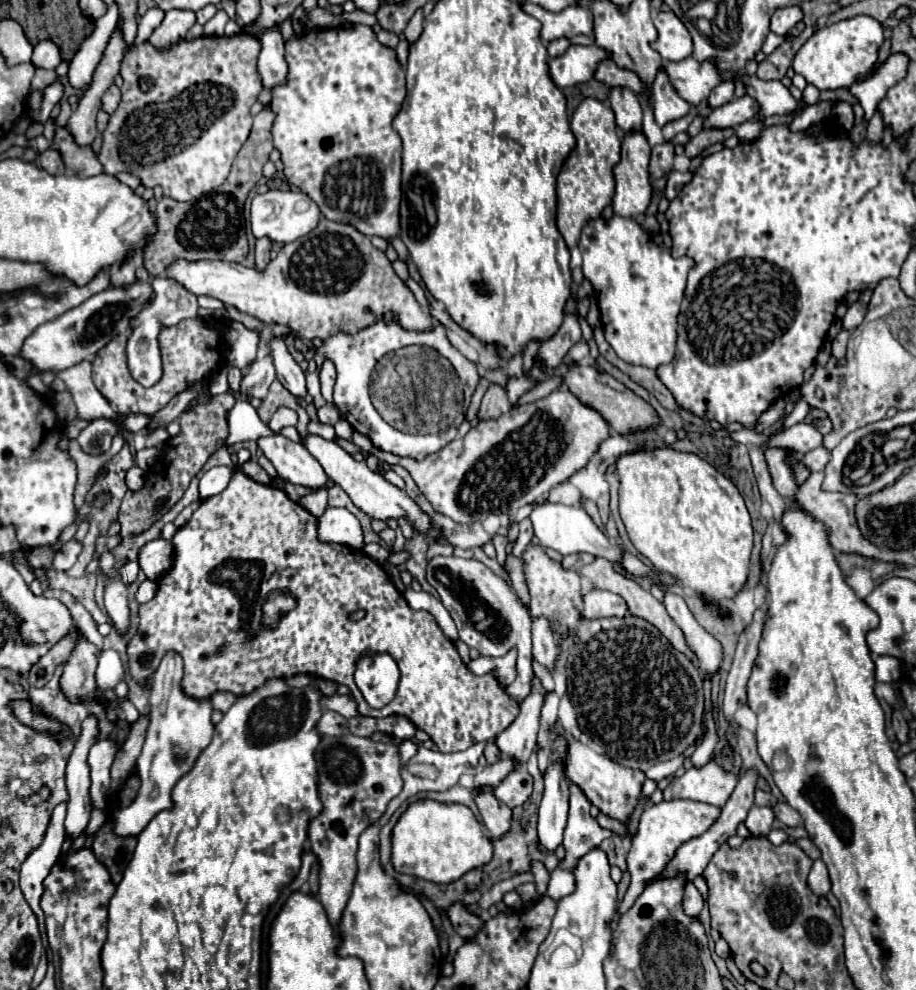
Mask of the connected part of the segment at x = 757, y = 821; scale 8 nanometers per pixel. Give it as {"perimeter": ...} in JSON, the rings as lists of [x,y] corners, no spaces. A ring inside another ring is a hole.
{"perimeter":[[[753,806],[749,810],[749,816],[745,820],[745,826],[749,828],[749,832],[753,836],[767,836],[771,832],[771,824],[775,820],[775,812],[773,808],[759,808]]]}

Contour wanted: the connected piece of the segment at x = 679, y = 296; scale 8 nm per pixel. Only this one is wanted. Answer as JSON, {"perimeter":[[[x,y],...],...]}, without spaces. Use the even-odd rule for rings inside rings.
{"perimeter":[[[623,216],[593,218],[583,226],[579,250],[583,254],[583,274],[593,286],[599,302],[605,340],[615,354],[647,368],[667,364],[675,356],[677,316],[687,286],[687,274],[695,268],[689,256],[673,258],[665,246],[651,240],[645,228]]]}

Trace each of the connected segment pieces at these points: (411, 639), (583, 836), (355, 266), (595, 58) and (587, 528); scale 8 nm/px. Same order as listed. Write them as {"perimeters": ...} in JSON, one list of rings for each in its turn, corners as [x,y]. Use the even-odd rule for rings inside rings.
{"perimeters":[[[[235,474],[221,494],[201,502],[191,520],[175,532],[171,544],[171,568],[157,578],[153,600],[139,606],[139,626],[127,644],[129,674],[139,686],[149,686],[157,666],[169,652],[183,658],[185,674],[181,690],[195,700],[207,700],[215,692],[245,696],[269,678],[291,678],[309,672],[349,686],[359,704],[361,716],[407,716],[417,728],[431,736],[441,752],[467,750],[477,742],[487,742],[519,716],[519,704],[503,692],[495,676],[479,678],[469,672],[459,658],[455,644],[445,638],[433,614],[411,610],[383,568],[365,552],[343,544],[319,542],[317,518],[289,500],[289,496],[275,486],[263,486],[245,474]],[[275,574],[279,580],[277,588],[287,588],[297,606],[285,612],[275,628],[263,628],[261,606],[271,592],[269,580]],[[355,610],[365,610],[365,618],[351,620]],[[363,652],[387,652],[399,666],[401,678],[395,698],[383,708],[371,708],[353,680],[355,660],[359,660]]],[[[569,782],[569,818],[565,826],[565,838],[563,846],[567,850],[567,856],[563,862],[559,862],[563,868],[575,868],[577,860],[587,854],[591,848],[601,844],[607,836],[611,836],[611,830],[605,830],[597,824],[597,820],[589,814],[591,802],[577,784]]],[[[321,218],[317,228],[309,232],[307,236],[301,236],[299,240],[285,244],[277,258],[273,258],[265,272],[255,272],[255,268],[245,268],[235,262],[223,262],[223,260],[173,260],[167,266],[167,272],[163,272],[163,278],[171,278],[179,282],[183,288],[187,288],[191,294],[201,296],[213,296],[221,300],[225,306],[235,306],[241,312],[247,312],[255,316],[257,320],[265,324],[285,324],[299,336],[313,340],[313,338],[329,338],[339,330],[345,332],[357,332],[363,326],[369,326],[375,322],[377,316],[383,316],[387,312],[393,312],[395,318],[401,322],[407,330],[429,330],[433,326],[433,318],[421,310],[409,288],[403,284],[403,280],[395,274],[391,268],[389,258],[385,252],[377,250],[367,236],[363,236],[359,230],[351,228],[351,224],[339,224],[327,218]]],[[[569,46],[559,58],[549,58],[549,76],[557,88],[575,86],[593,78],[597,64],[609,54],[597,46]]],[[[541,504],[537,506],[531,516],[529,516],[531,524],[533,524],[533,534],[537,536],[539,544],[543,548],[553,548],[557,550],[559,554],[567,556],[567,554],[577,554],[577,552],[589,552],[593,556],[603,556],[603,558],[609,558],[611,562],[617,562],[617,560],[623,560],[623,568],[627,574],[631,576],[651,576],[655,582],[661,582],[663,576],[659,572],[653,574],[651,568],[647,568],[641,560],[637,560],[633,554],[629,552],[621,552],[615,542],[611,542],[591,520],[591,516],[579,508],[579,506],[565,506],[565,504]]]]}

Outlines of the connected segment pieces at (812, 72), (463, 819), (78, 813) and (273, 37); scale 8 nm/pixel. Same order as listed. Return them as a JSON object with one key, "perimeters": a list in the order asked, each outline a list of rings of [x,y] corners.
{"perimeters":[[[[855,16],[851,20],[841,20],[837,24],[819,28],[795,54],[793,70],[801,74],[809,84],[819,90],[851,88],[867,68],[873,68],[877,60],[879,46],[883,44],[883,28],[875,18]]],[[[421,800],[407,808],[393,828],[393,856],[391,862],[397,872],[411,874],[429,882],[449,884],[459,876],[489,864],[493,858],[491,838],[485,836],[481,822],[463,804],[441,804],[435,800]]],[[[91,716],[81,726],[81,736],[75,742],[75,748],[69,756],[67,764],[67,790],[69,790],[69,802],[67,802],[67,818],[65,818],[65,832],[71,840],[79,838],[89,822],[91,814],[91,800],[89,800],[89,764],[87,764],[87,752],[97,740],[97,720]]],[[[277,28],[267,30],[261,36],[261,54],[259,54],[259,74],[263,86],[268,89],[287,82],[287,60],[285,60],[285,42]]]]}

